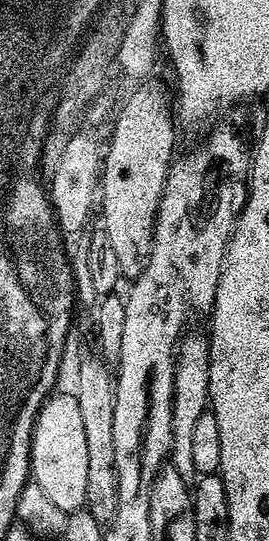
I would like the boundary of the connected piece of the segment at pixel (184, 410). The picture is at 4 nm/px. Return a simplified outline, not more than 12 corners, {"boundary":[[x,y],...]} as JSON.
{"boundary":[[177,342],[171,407],[171,468],[199,474],[191,434],[209,409],[209,342]]}

